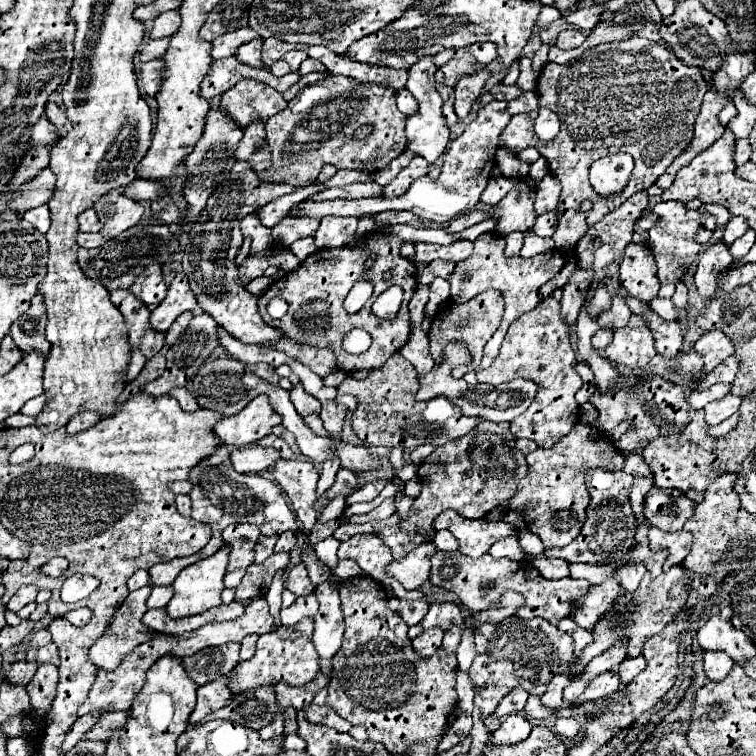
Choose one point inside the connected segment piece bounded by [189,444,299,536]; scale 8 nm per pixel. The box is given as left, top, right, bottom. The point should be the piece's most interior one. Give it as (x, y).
(221, 496)

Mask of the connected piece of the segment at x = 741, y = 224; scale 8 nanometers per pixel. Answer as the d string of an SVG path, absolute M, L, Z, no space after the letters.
M733 216L733 218L729 220L729 224L725 226L723 240L725 240L727 244L733 244L733 242L735 242L737 238L741 238L747 230L749 230L749 224L745 222L745 218L741 218L741 216Z

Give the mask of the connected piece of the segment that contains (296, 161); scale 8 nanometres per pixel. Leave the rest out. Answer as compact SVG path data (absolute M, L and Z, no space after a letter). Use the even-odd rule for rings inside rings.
M335 74L303 88L285 110L263 120L273 164L267 172L261 172L259 178L265 182L305 186L317 178L325 164L363 172L385 168L407 148L405 116L399 112L393 92L393 88L361 84ZM361 126L373 126L373 134L365 140L353 140L355 130Z

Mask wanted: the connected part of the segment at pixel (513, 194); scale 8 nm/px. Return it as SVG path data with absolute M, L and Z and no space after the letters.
M523 182L515 186L491 212L491 216L497 220L497 232L499 234L509 234L509 232L527 232L537 214L533 210L533 200L535 200L535 190Z

